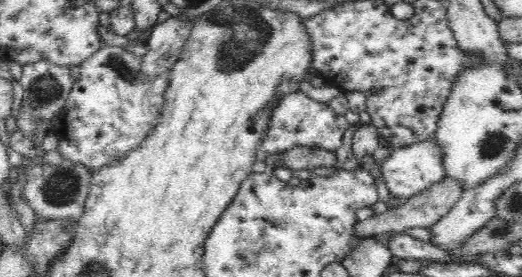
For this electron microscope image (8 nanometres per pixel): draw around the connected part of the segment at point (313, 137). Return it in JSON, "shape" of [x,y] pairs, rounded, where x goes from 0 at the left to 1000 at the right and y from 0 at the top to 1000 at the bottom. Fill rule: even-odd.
{"shape":[[[575,325],[557,336],[557,343],[546,343],[538,357],[538,372],[527,386],[527,401],[519,415],[519,437],[513,448],[515,458],[508,477],[500,523],[496,523],[490,578],[510,588],[515,614],[542,603],[538,567],[546,563],[550,545],[571,527],[592,531],[594,538],[615,534],[638,549],[649,545],[655,531],[657,487],[672,458],[661,422],[646,415],[628,372],[600,365]]]}

